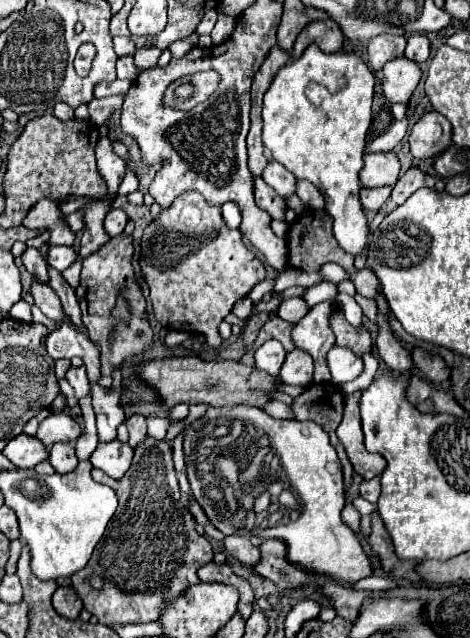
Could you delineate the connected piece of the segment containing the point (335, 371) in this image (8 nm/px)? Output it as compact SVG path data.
M332 345L332 349L328 351L328 369L334 383L344 383L358 377L364 371L364 363L348 347Z

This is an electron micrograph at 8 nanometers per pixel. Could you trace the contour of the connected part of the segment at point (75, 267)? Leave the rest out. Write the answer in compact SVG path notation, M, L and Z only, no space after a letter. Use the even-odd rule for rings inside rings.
M80 259L74 261L66 271L62 271L62 277L66 279L66 282L73 288L76 289L80 283Z

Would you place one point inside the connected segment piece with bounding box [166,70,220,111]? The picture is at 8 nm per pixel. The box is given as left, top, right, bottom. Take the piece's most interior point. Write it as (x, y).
(205, 83)

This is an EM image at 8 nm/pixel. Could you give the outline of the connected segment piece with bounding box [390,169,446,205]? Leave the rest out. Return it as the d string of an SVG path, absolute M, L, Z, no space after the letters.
M408 169L408 171L398 179L398 183L394 185L390 199L392 199L394 205L402 205L414 191L418 191L418 189L422 189L422 187L428 187L428 189L434 189L434 191L444 191L446 181L440 179L440 177L424 175L420 169Z

